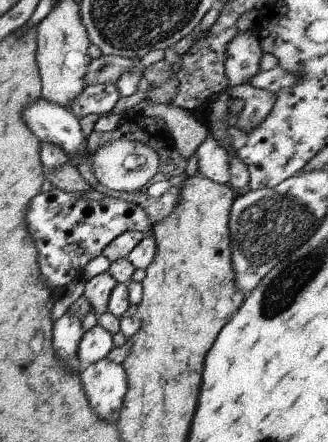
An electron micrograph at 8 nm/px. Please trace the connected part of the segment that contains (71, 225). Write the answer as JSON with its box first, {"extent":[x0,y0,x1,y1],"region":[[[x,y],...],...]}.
{"extent":[25,187,152,295],"region":[[[54,187],[43,189],[27,202],[25,210],[27,232],[33,238],[37,250],[39,278],[55,295],[73,280],[82,280],[84,266],[101,255],[101,250],[126,231],[151,231],[152,223],[137,206],[105,196],[97,190],[87,192],[63,192]]]}

